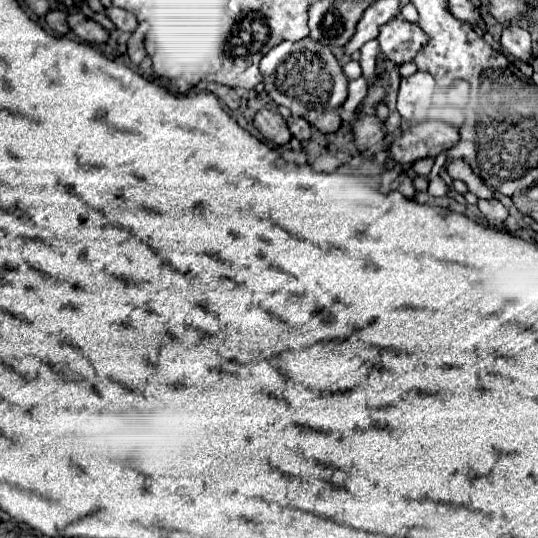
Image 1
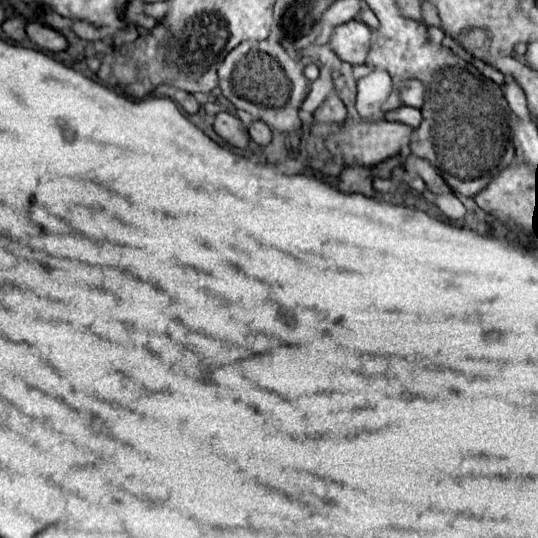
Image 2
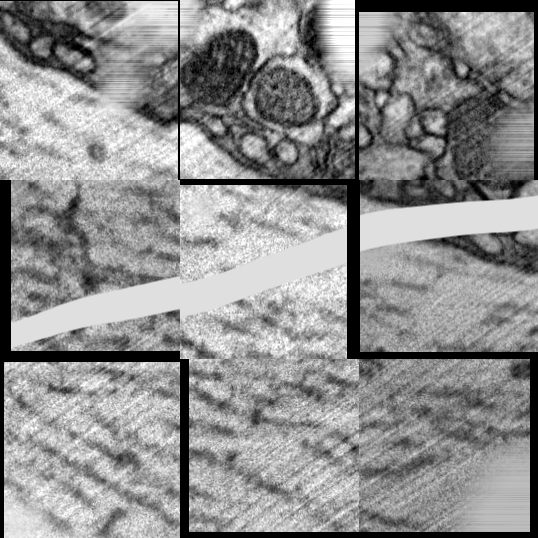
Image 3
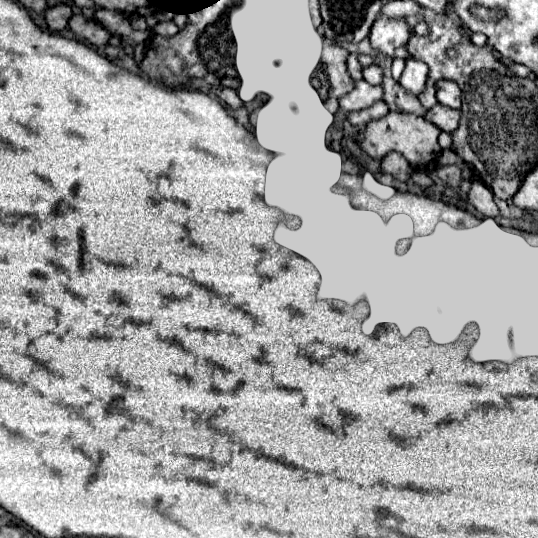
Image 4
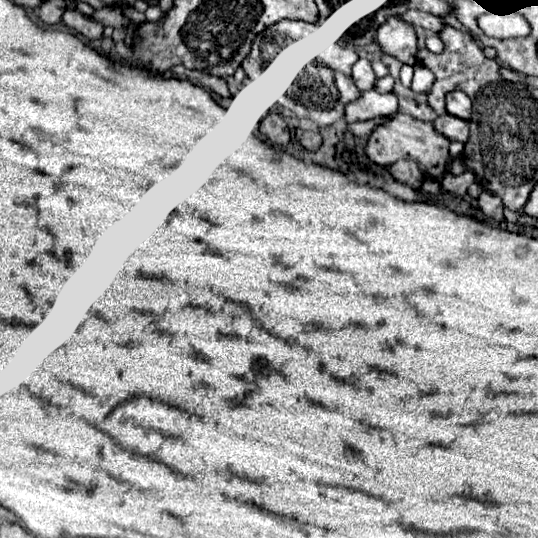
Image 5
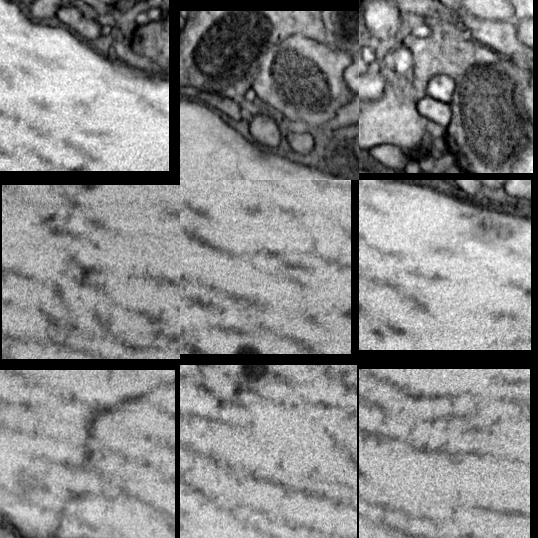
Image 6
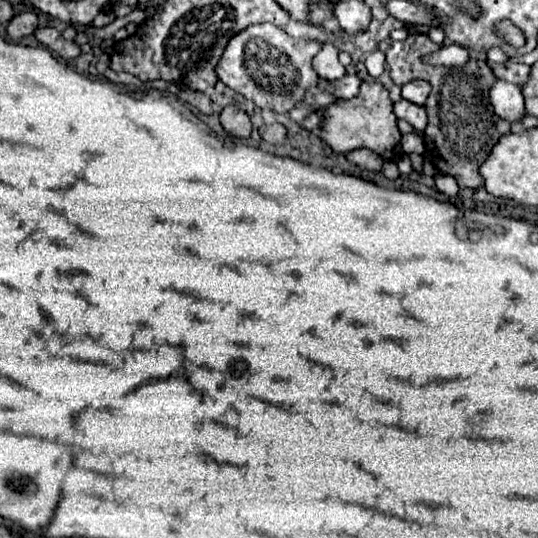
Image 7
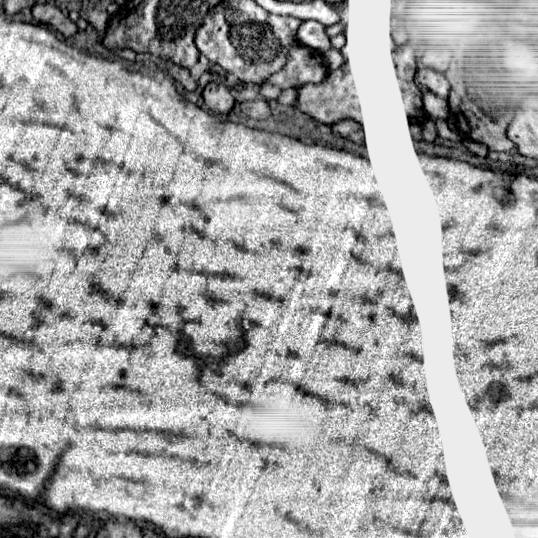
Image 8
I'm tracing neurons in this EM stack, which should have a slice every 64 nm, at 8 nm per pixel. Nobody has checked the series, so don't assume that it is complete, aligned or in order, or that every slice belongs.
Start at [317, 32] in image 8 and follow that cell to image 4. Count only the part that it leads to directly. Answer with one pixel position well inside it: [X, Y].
[355, 68]

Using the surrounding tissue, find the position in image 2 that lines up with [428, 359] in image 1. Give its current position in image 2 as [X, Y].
[392, 360]

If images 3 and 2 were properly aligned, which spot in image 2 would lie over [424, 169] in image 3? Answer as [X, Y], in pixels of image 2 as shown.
[399, 143]

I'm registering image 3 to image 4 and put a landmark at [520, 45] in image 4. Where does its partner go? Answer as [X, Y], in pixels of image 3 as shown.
[503, 77]

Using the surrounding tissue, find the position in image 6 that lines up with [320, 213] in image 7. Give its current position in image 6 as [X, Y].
[337, 209]

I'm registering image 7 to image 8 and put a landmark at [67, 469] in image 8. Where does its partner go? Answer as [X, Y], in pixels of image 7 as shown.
[67, 494]

